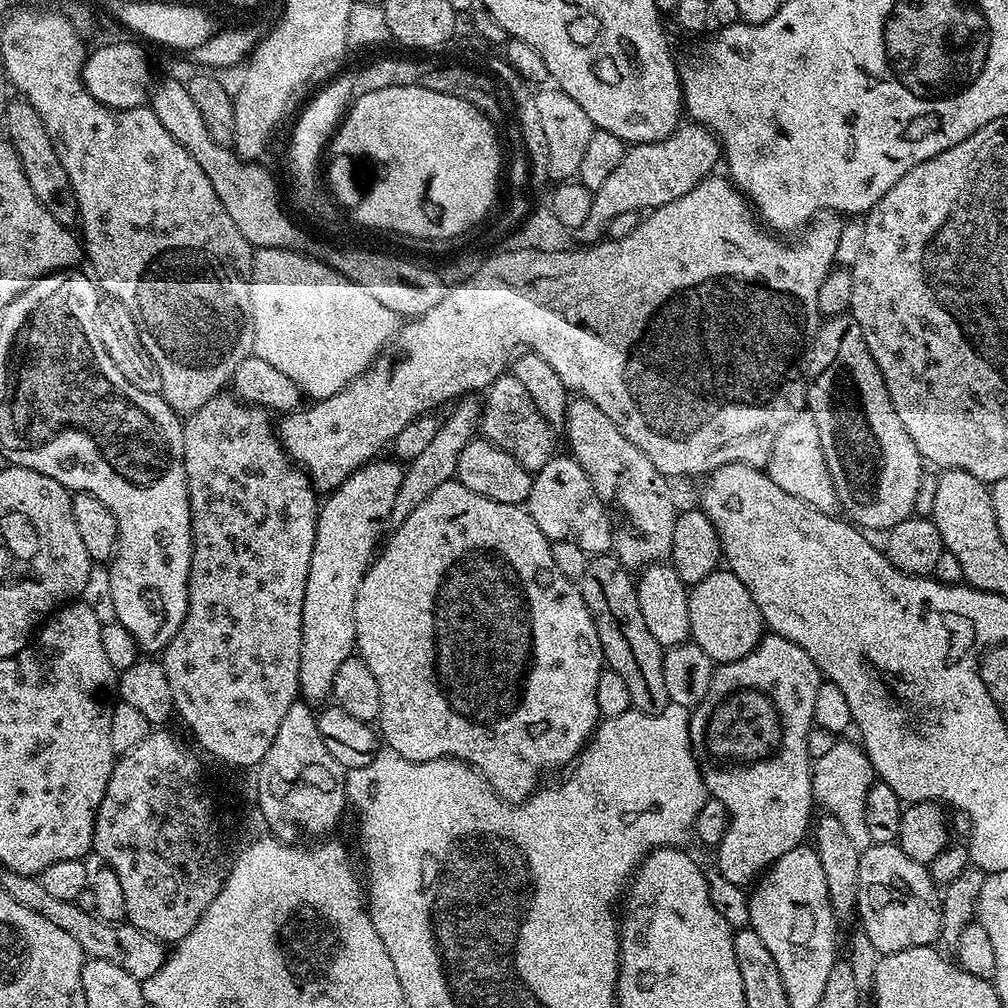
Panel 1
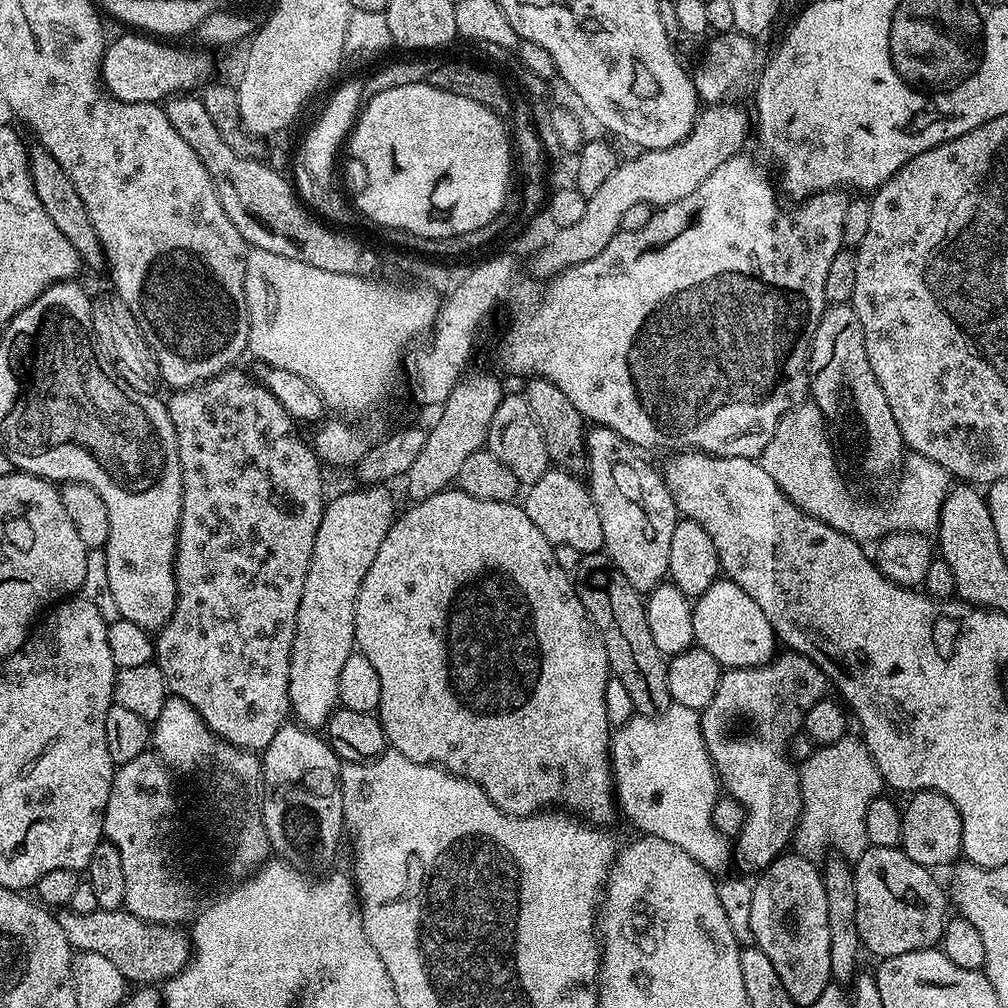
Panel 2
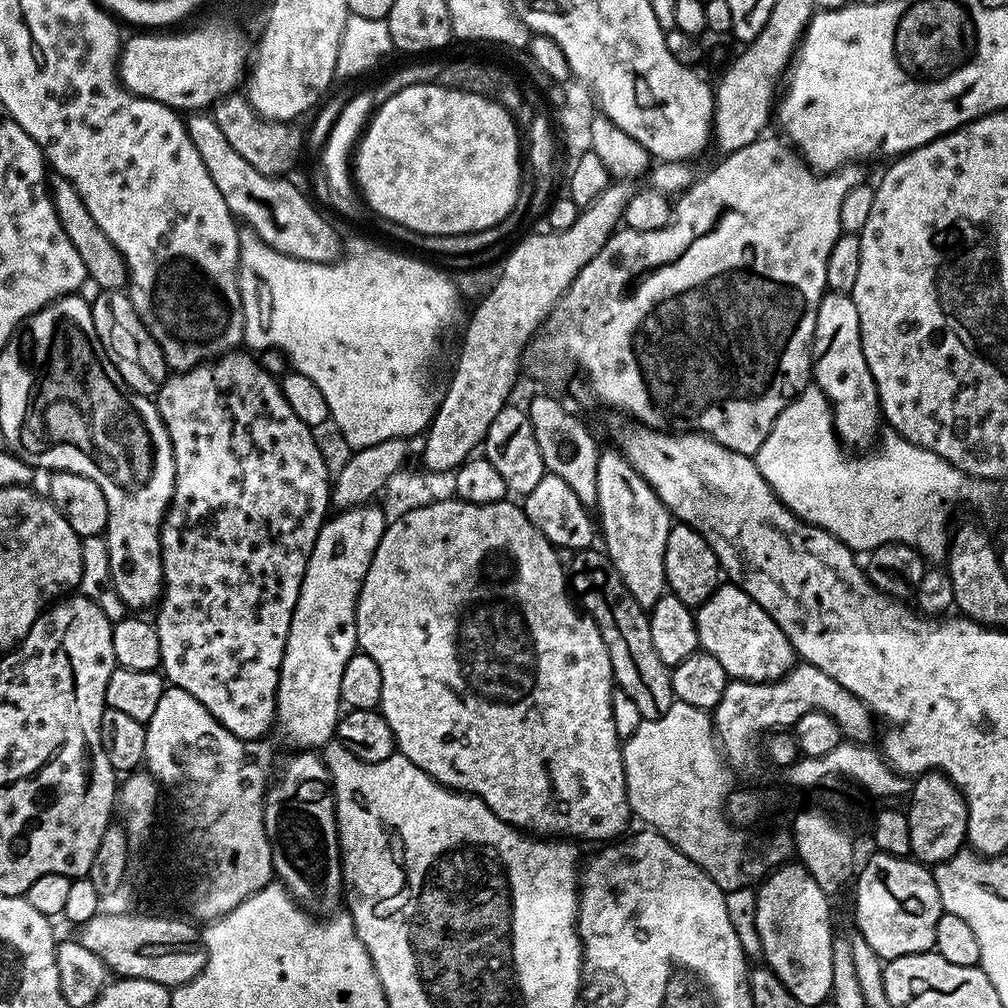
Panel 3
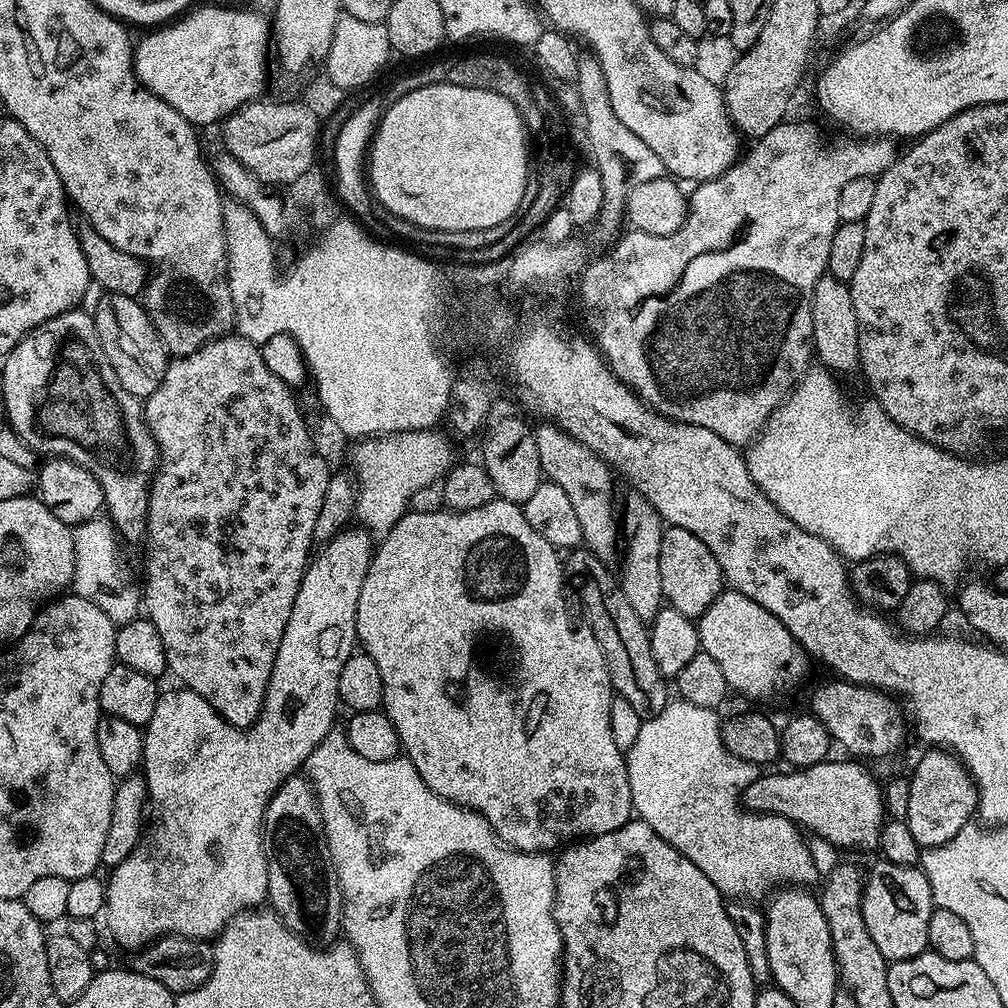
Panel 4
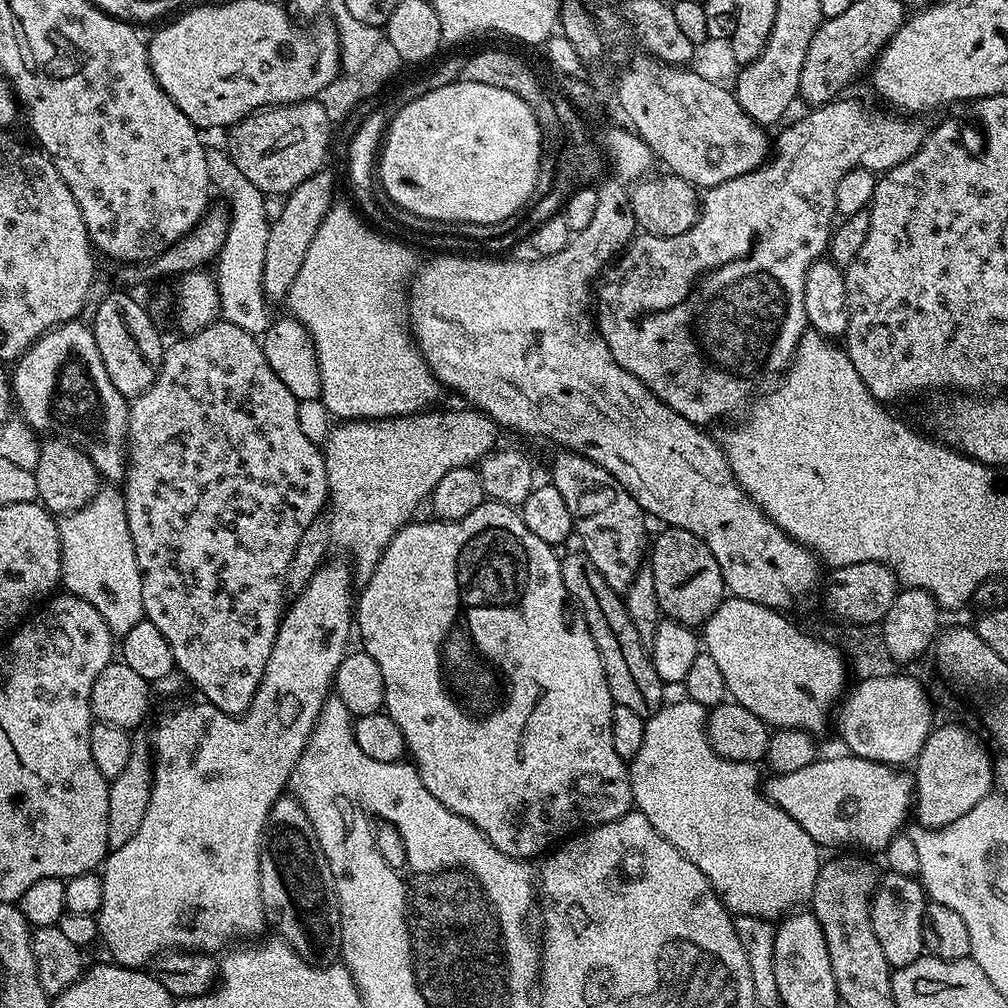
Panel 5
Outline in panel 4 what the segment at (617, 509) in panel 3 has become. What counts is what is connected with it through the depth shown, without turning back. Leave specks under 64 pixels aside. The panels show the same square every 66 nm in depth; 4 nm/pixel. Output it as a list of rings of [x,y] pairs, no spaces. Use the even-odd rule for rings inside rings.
[[[631,495],[625,498],[624,504],[622,500],[622,511],[618,516],[622,533],[622,559],[619,561],[621,564],[620,572],[618,568],[618,579],[622,594],[626,594],[626,602],[630,602],[634,614],[638,614],[640,620],[651,622],[666,604],[662,594],[662,574],[658,563],[665,525],[645,496]]]

